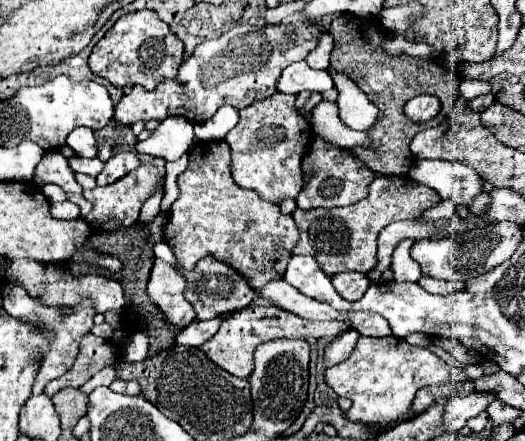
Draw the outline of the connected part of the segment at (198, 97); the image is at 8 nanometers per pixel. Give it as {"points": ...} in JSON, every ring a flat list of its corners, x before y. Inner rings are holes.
{"points":[[309,23,293,25,237,25,213,41,205,41,195,47,193,55,181,63,177,77,161,81,153,91,135,85,129,95,115,105,115,119,121,125,133,125,137,121,165,119,171,115,185,117,191,123,205,123,219,107,233,105,245,109,255,101,261,101,275,93,275,83,281,71,293,61,301,61,315,47,315,35,319,27]]}

